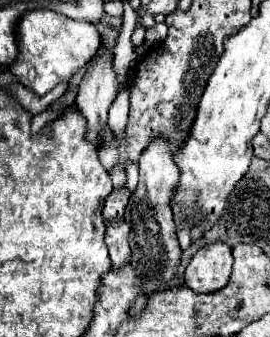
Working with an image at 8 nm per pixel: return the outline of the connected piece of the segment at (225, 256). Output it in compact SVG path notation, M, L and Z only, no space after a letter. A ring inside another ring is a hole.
M223 241L205 245L193 255L191 263L187 265L185 285L195 293L219 291L229 281L231 265L233 265L233 255L229 245L225 245Z

